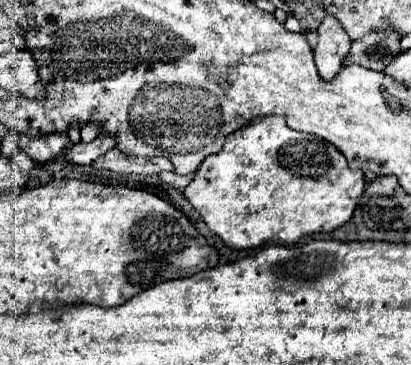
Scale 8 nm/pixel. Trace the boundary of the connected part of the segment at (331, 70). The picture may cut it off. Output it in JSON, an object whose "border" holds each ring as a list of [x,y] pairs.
{"border":[[[326,16],[318,28],[318,42],[314,50],[316,68],[326,82],[330,82],[340,72],[348,50],[348,34],[334,17]]]}

